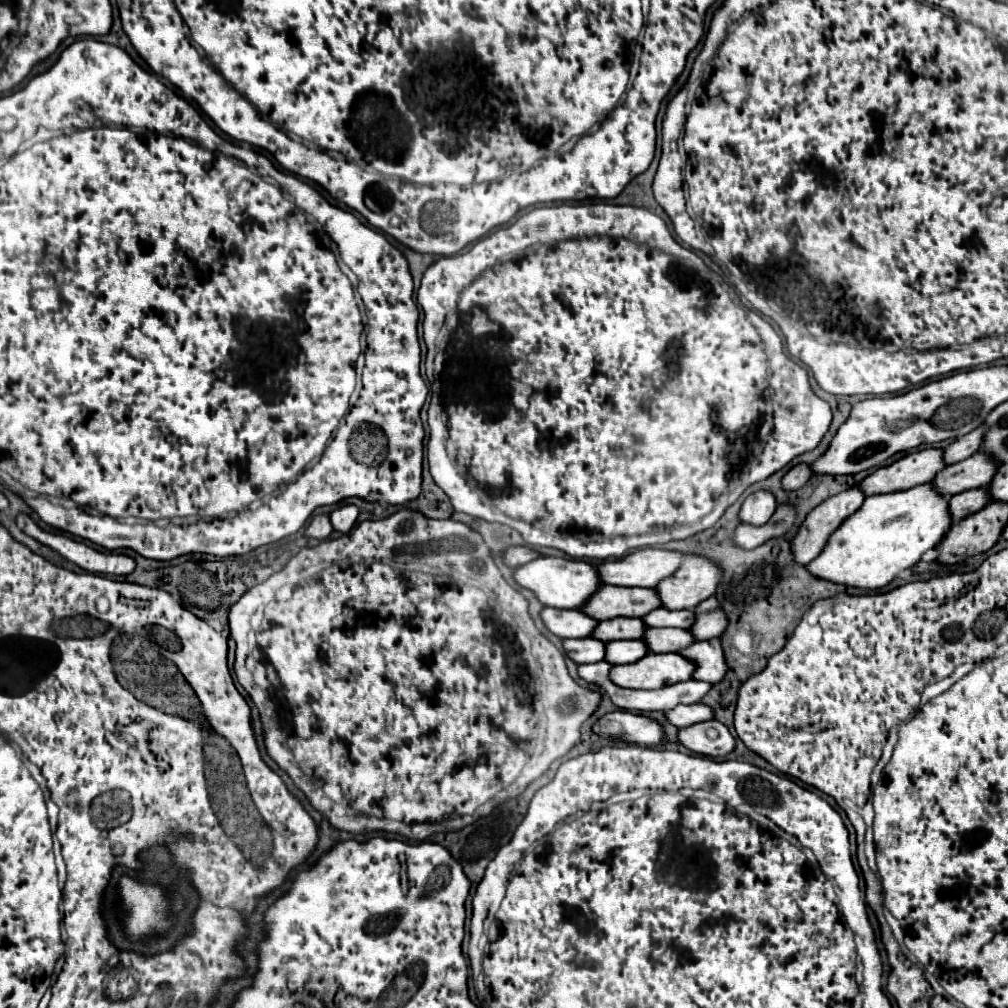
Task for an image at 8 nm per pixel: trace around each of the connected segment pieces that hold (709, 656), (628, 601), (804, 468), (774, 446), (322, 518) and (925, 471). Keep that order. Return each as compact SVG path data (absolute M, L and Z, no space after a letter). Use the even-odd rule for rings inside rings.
M720 637L696 641L692 647L682 651L680 655L688 655L698 667L694 671L694 679L702 679L708 683L720 683L726 677L726 657L722 651Z
M602 585L582 611L598 621L606 621L614 617L644 617L658 607L662 607L662 603L658 603L658 591L654 589Z
M798 463L798 465L794 465L786 475L784 475L784 479L782 479L782 487L784 489L800 489L808 479L812 477L812 471L810 471L810 465L808 463Z
M605 202L578 205L562 203L559 206L538 207L538 209L522 215L510 227L502 227L502 229L490 233L488 237L480 239L468 253L460 253L460 255L452 255L452 257L442 257L436 263L432 263L426 269L424 277L422 277L422 285L418 289L418 303L420 303L422 311L424 311L424 341L426 341L426 347L428 347L426 375L428 375L430 389L432 389L432 393L430 393L432 399L430 399L430 409L428 409L428 425L430 425L428 463L430 463L430 473L432 473L436 485L440 485L446 491L446 495L450 497L452 507L456 511L468 513L468 515L478 517L478 519L484 519L484 521L504 523L504 525L516 529L524 537L524 541L528 543L528 546L556 547L556 549L568 553L574 559L610 559L610 557L620 559L620 557L628 555L630 551L635 549L660 546L668 543L668 541L692 537L692 535L696 535L696 533L712 527L724 514L724 511L730 505L734 504L742 493L746 491L746 487L750 487L752 483L762 481L762 479L770 477L772 473L780 471L794 457L798 457L798 455L806 453L806 451L812 451L820 443L820 439L826 435L826 431L828 431L828 427L832 423L830 405L826 401L822 401L820 397L814 395L814 391L810 389L810 383L808 383L806 369L794 362L786 354L782 339L776 335L776 331L768 325L764 317L755 311L746 309L742 305L738 293L734 291L732 286L728 285L728 283L724 285L724 279L718 273L714 273L712 269L708 269L694 251L690 251L690 249L682 247L680 243L676 243L674 237L670 235L666 223L658 215L650 213L644 207L613 205ZM774 383L794 383L794 399L790 399L790 387L774 387ZM498 399L526 399L526 413L520 415L514 409L512 403L498 403ZM514 415L520 415L524 419L518 421L518 419L514 419Z
M322 513L322 515L316 515L316 517L310 521L310 525L308 525L308 529L306 529L306 537L326 539L326 537L328 537L332 531L334 531L334 529L332 529L330 517Z
M930 447L908 453L896 463L876 469L860 485L866 495L882 491L904 491L922 483L930 483L930 479L934 479L934 475L938 475L942 467L946 467L946 463L942 463L942 449Z

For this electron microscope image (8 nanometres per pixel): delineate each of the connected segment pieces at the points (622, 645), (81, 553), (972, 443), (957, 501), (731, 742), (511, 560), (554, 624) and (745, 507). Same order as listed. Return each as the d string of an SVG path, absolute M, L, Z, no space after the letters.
M642 639L634 641L618 641L606 645L606 661L612 665L624 665L624 663L636 663L636 659L642 659L648 655L646 643Z
M20 513L16 517L18 527L38 539L40 543L52 547L54 551L58 551L60 555L64 555L66 559L70 559L72 563L76 563L78 567L92 571L92 573L102 573L102 575L128 575L136 569L136 561L130 555L124 553L110 553L110 551L98 551L82 541L70 539L64 533L50 533L44 531L38 523L34 523L34 519L26 513Z
M982 425L982 427L974 429L974 431L970 431L968 435L956 439L950 447L946 447L946 451L944 451L944 461L946 461L948 465L952 465L952 463L958 463L958 461L962 461L962 459L968 459L970 455L974 455L974 453L980 449L984 435L986 435L986 427Z
M978 487L974 491L958 493L950 499L952 517L954 519L964 519L964 517L980 511L982 507L986 507L986 503L990 503L990 495L986 495L986 487Z
M716 719L682 729L680 743L690 751L708 757L724 757L736 747L736 739L732 737L730 729Z
M508 547L506 553L504 553L504 563L508 567L522 567L524 563L530 563L534 561L536 557L540 557L540 553L532 551L530 547Z
M542 609L542 621L554 635L592 635L590 631L590 617L582 615L578 609Z
M756 491L752 495L746 497L746 501L742 503L740 509L740 519L744 523L752 523L752 525L764 525L776 511L778 501L770 491Z

